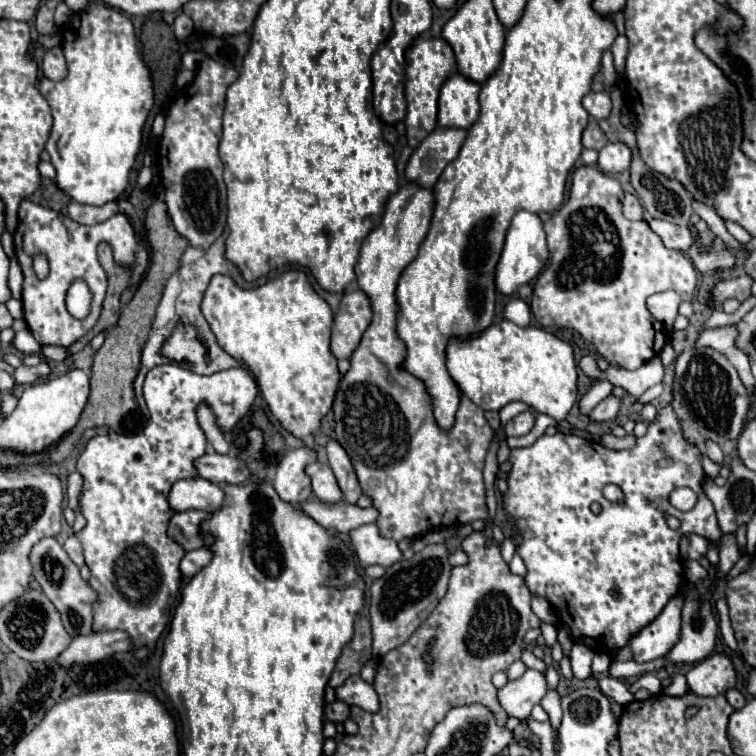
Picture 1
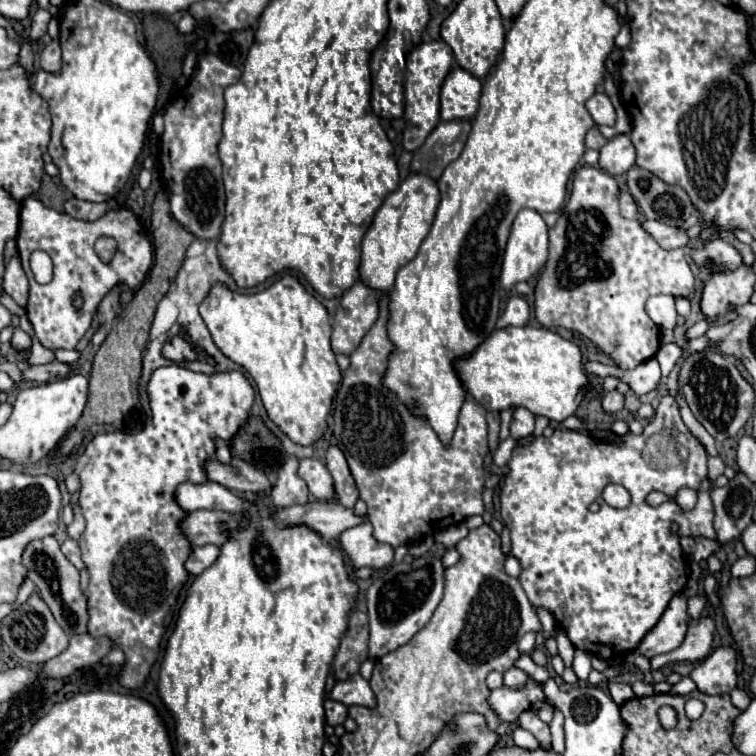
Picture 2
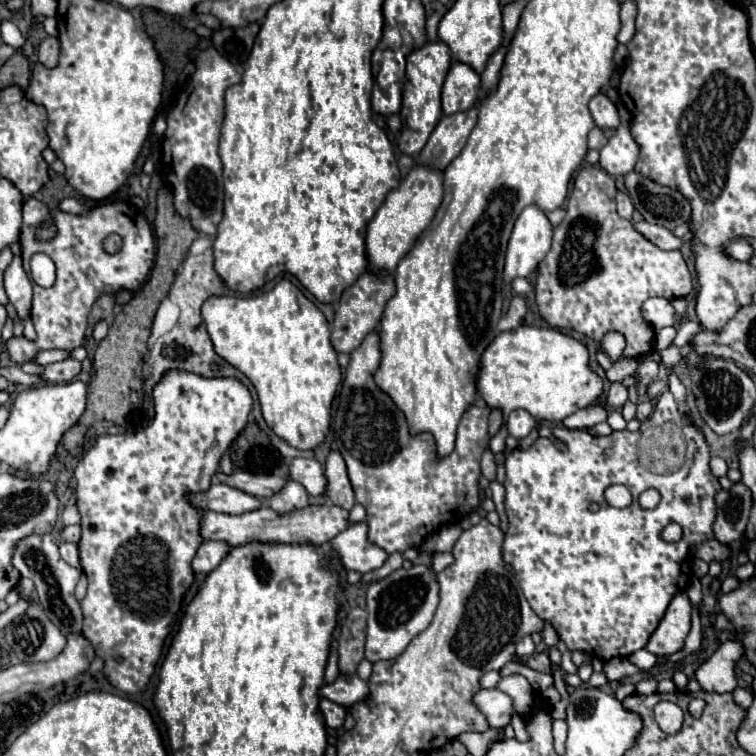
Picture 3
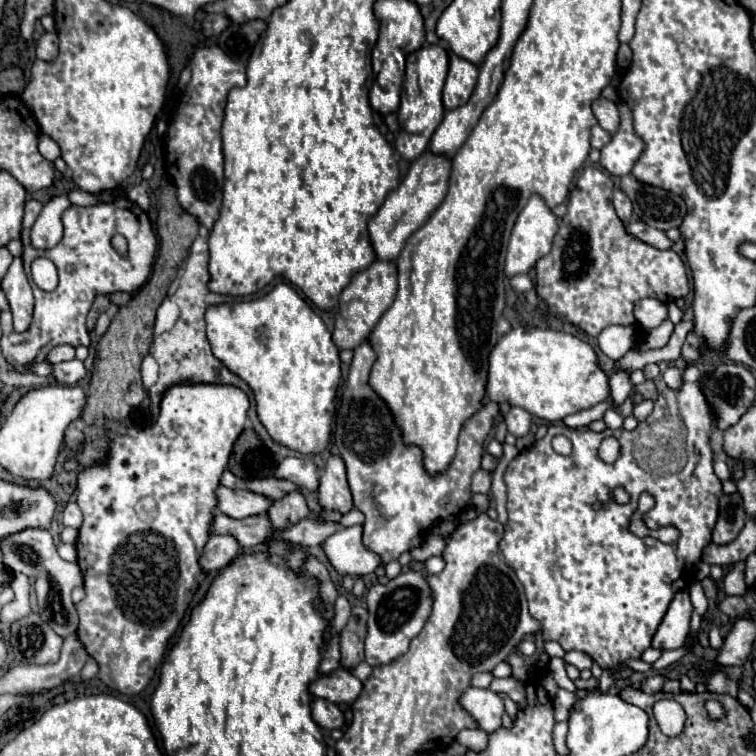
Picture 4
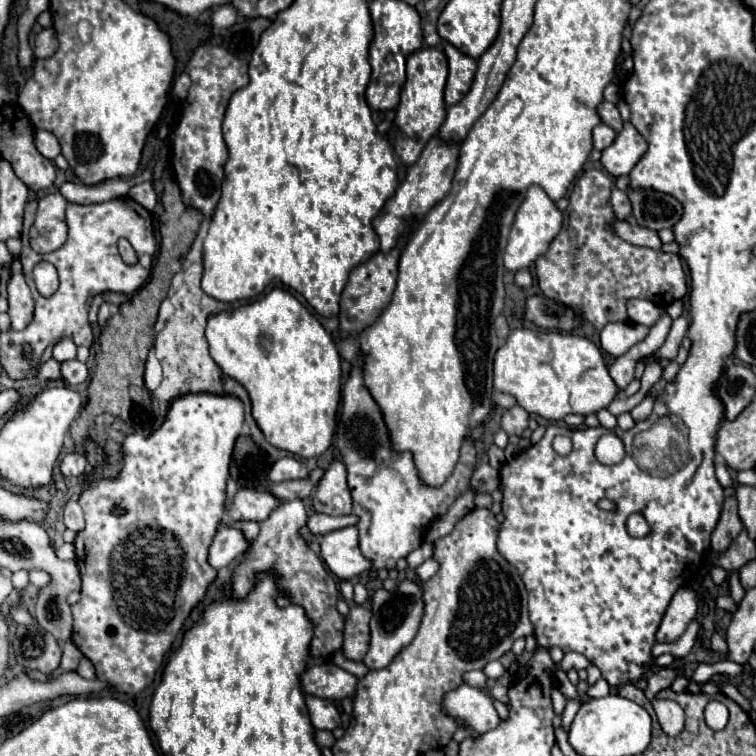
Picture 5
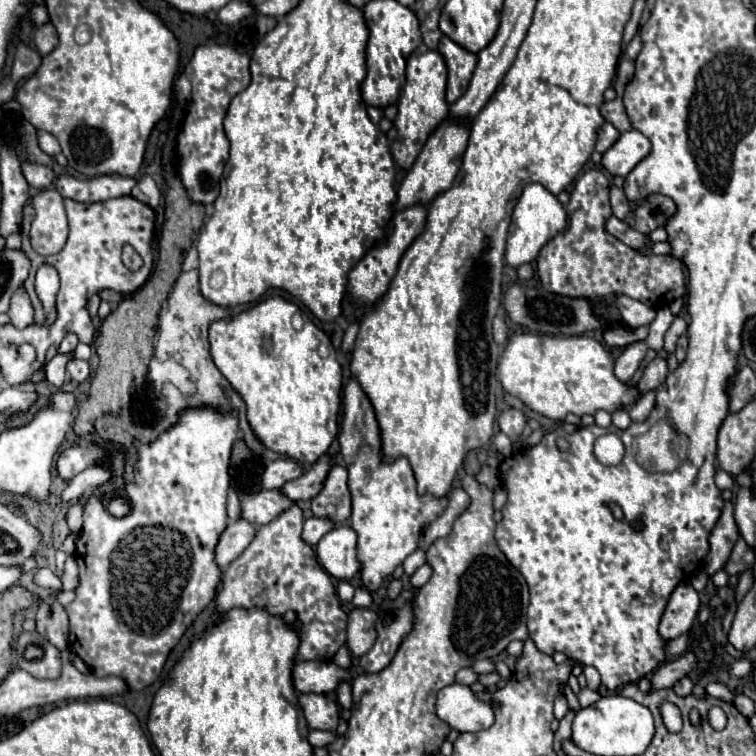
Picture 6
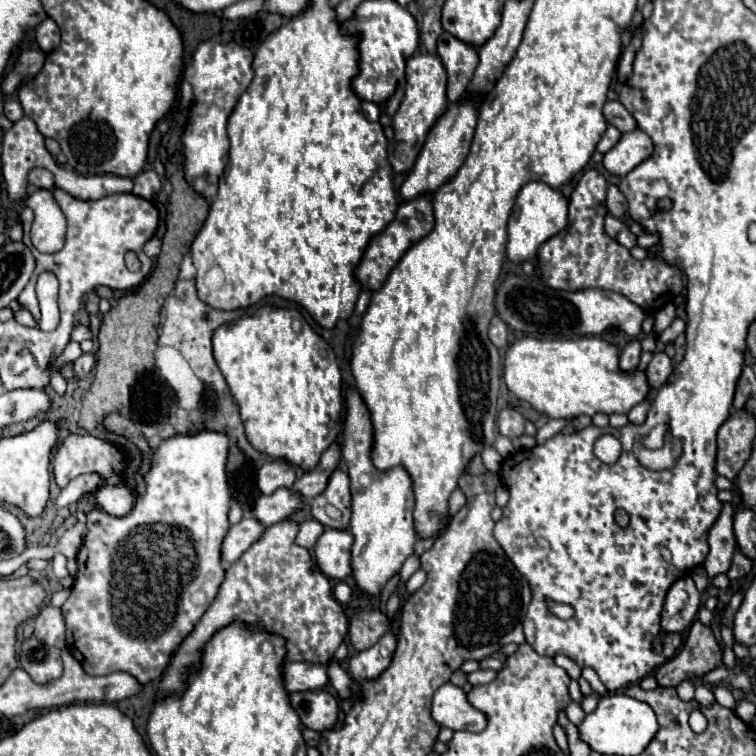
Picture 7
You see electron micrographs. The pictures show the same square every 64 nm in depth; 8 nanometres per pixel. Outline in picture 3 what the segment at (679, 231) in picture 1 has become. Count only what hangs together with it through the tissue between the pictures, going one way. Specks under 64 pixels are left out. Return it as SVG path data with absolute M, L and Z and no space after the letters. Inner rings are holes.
M646 220L636 222L634 228L636 228L644 238L648 238L652 244L656 244L660 250L676 250L676 248L682 246L682 240L676 238L670 230L660 228L660 226L656 226L656 224L648 224Z

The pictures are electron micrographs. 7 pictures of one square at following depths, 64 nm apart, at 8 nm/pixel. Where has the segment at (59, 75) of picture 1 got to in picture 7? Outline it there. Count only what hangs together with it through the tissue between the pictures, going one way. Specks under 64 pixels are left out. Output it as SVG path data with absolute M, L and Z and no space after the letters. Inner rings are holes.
M48 16L44 22L38 24L36 28L36 42L40 44L40 48L44 52L50 52L52 48L56 48L60 44L60 28L56 26L56 22Z

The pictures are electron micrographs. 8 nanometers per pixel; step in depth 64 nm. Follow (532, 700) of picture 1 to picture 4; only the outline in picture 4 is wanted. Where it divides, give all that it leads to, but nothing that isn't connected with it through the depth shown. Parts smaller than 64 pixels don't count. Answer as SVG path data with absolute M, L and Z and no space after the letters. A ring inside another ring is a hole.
M470 686L460 694L458 704L462 706L462 710L466 710L478 722L480 730L490 734L502 726L504 702L500 700L500 696L496 692Z

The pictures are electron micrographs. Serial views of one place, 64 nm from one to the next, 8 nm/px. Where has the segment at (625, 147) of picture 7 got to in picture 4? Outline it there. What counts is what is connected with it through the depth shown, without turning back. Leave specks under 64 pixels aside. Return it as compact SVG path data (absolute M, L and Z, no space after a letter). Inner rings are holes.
M616 104L620 110L620 128L612 136L612 140L602 148L600 164L614 176L624 176L630 174L636 160L640 158L644 150L644 142L632 128L632 110L624 104Z

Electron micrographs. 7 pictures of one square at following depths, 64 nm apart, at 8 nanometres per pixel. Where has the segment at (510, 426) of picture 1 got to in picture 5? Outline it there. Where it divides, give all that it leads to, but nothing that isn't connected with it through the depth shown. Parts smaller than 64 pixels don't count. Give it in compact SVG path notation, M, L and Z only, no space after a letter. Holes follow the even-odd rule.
M514 406L502 414L500 426L508 436L512 436L512 434L520 436L524 432L524 428L528 426L528 412L520 406Z

